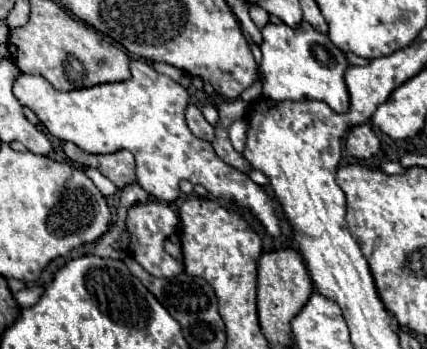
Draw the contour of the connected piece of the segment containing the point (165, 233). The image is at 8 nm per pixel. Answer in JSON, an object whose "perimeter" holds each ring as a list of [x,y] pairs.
{"perimeter":[[[149,201],[145,205],[131,205],[127,209],[127,227],[129,227],[129,251],[133,259],[151,275],[155,277],[175,277],[183,271],[183,263],[175,261],[171,255],[165,253],[163,241],[179,229],[179,217],[167,203]]]}

